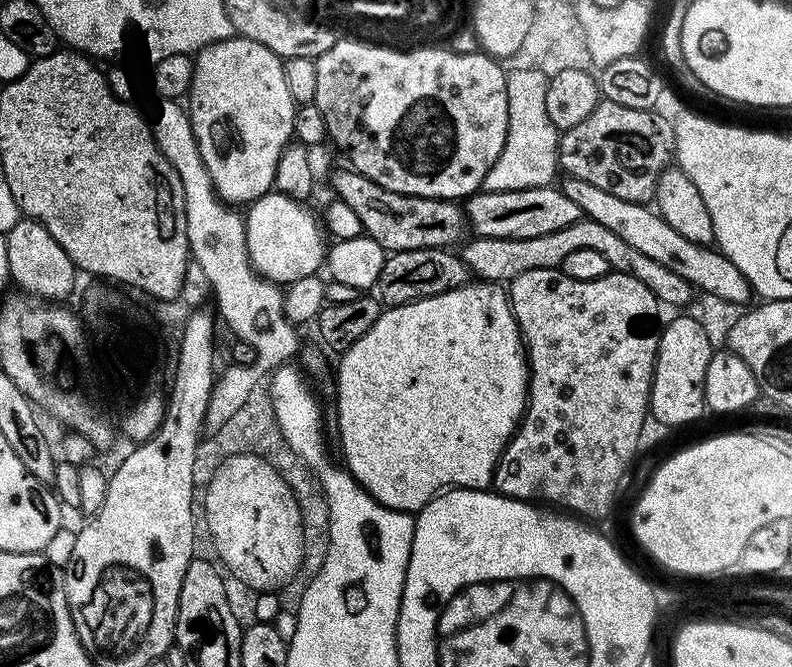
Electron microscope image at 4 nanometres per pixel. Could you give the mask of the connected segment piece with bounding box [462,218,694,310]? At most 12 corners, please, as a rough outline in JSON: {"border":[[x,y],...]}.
{"border":[[581,218],[542,238],[476,236],[464,267],[484,282],[559,268],[594,250],[638,278],[661,305],[694,299],[686,278]]}

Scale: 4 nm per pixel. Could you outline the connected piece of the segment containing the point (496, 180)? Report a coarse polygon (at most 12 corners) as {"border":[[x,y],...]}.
{"border":[[547,75],[507,78],[507,136],[483,189],[549,187],[560,132]]}

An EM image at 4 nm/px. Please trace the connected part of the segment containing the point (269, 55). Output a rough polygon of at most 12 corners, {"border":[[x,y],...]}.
{"border":[[239,34],[195,53],[188,116],[216,195],[274,188],[297,103]]}

